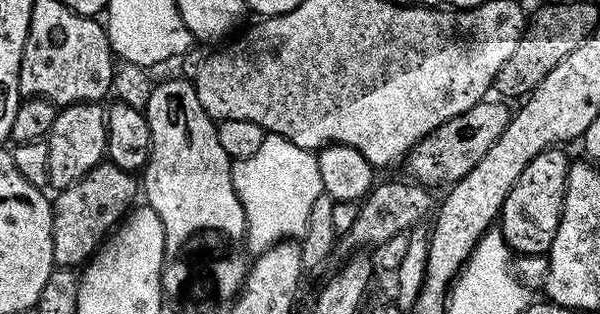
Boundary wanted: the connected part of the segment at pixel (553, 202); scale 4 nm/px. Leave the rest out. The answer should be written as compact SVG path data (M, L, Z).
M556 146L547 148L541 154L537 154L537 158L533 158L533 162L529 162L529 166L525 166L525 170L521 170L517 182L513 182L502 208L499 209L497 228L498 231L503 233L503 240L512 253L521 256L541 256L546 254L553 246L557 226L561 222L561 210L563 209L565 190L567 189L569 159L567 160L567 156L563 152L566 151L562 147Z

